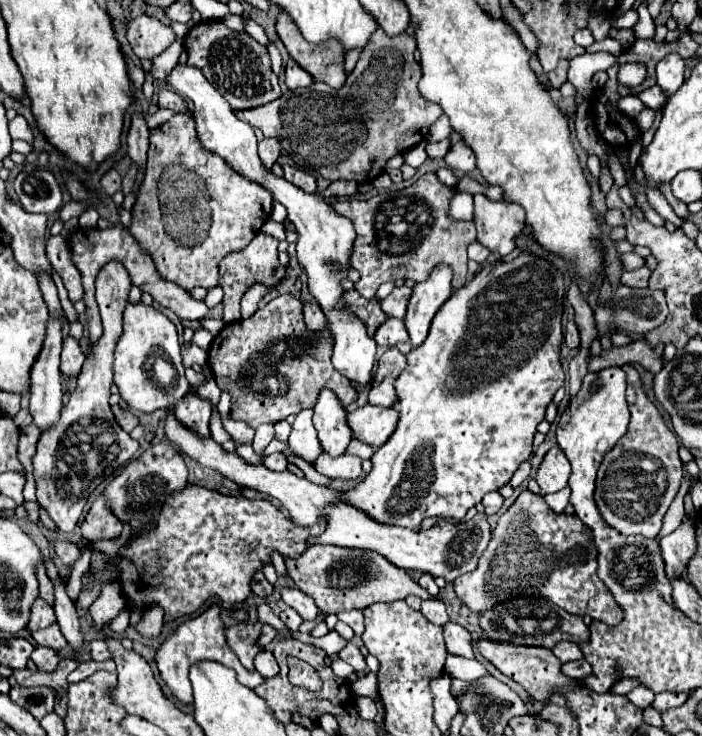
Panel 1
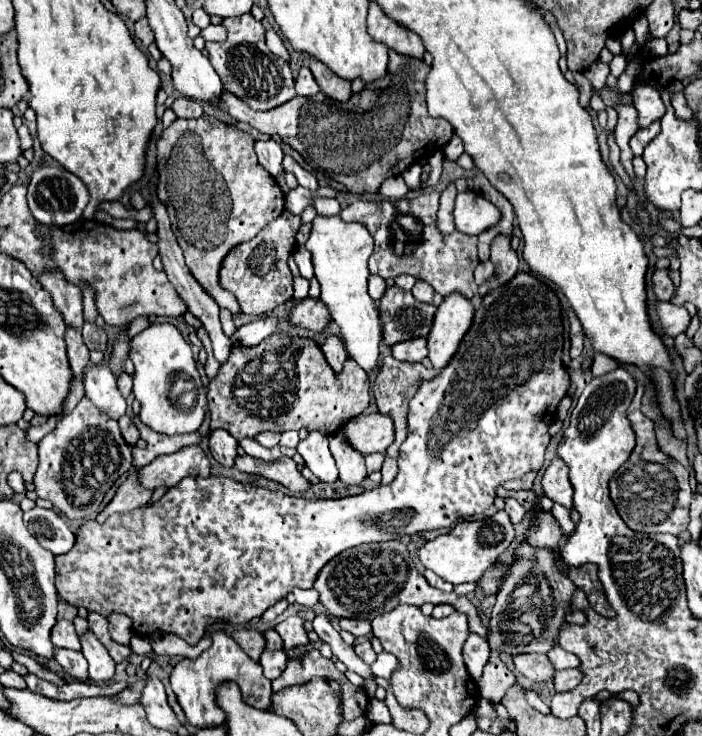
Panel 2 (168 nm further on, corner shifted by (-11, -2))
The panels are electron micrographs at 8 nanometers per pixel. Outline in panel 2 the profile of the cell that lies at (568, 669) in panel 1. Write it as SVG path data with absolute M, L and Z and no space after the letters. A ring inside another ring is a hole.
M571 668L571 670L559 670L553 678L553 684L555 684L555 690L557 692L569 692L573 690L579 682L581 682L583 674L579 672L579 668Z

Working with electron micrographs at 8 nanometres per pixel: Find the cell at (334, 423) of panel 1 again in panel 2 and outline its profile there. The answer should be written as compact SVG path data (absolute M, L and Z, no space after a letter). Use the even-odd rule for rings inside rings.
M341 430L329 438L329 448L331 448L331 454L333 454L335 462L337 462L339 478L341 478L343 484L357 486L357 484L361 484L367 478L365 460L361 456L361 452L355 452L347 444L347 440L345 440Z

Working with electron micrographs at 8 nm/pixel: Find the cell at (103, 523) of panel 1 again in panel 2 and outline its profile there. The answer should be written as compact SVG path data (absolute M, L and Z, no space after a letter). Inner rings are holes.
M129 474L129 478L119 486L117 494L113 496L113 500L103 508L103 512L99 512L97 520L105 522L111 514L119 512L119 514L127 514L133 512L135 508L147 504L153 496L153 490L147 490L139 484L137 474Z

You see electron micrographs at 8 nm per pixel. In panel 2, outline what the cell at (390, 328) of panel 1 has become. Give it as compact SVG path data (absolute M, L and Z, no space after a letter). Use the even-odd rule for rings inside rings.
M413 338L407 342L399 342L393 346L393 356L403 362L421 362L423 358L427 358L427 340Z

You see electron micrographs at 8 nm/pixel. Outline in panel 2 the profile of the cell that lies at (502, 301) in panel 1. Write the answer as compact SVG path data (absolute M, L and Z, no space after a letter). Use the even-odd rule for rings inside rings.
M519 272L507 286L499 286L495 290L491 290L485 298L481 308L475 312L475 320L471 330L467 332L467 336L463 338L457 354L453 356L453 360L449 362L449 366L445 370L439 372L439 376L435 376L429 382L423 382L419 392L413 396L411 404L409 404L409 434L407 440L401 444L401 454L399 454L399 474L395 478L393 484L387 486L379 486L373 490L365 490L363 494L357 496L347 496L347 498L337 498L337 500L317 500L317 498L299 498L299 496L289 496L285 492L271 492L267 488L255 486L255 484L241 484L233 478L223 478L223 476L209 476L209 478L183 478L179 486L173 486L167 490L167 494L163 494L157 502L151 504L143 504L141 508L137 508L135 512L129 514L113 514L109 516L103 524L99 524L97 520L87 520L79 526L77 536L75 536L75 546L71 548L71 552L67 554L59 554L55 556L55 588L57 588L57 596L69 604L69 606L83 606L89 612L97 612L101 616L109 616L111 612L119 612L131 618L133 622L133 632L141 636L151 636L157 632L161 634L175 634L179 638L183 638L185 642L189 642L191 646L195 646L207 626L225 620L231 624L247 624L251 618L261 618L263 612L267 608L271 608L277 600L287 598L287 594L299 586L299 588L313 588L315 576L319 574L319 570L335 556L339 556L339 552L347 550L347 548L355 548L359 544L367 544L367 542L385 542L385 540L397 540L403 536L413 536L421 530L435 530L435 528L449 528L459 520L465 520L469 516L481 514L485 512L493 500L495 500L495 490L501 482L511 480L511 478L521 478L527 472L537 472L543 466L543 458L545 458L545 448L549 444L549 424L555 420L555 410L559 406L559 402L567 396L569 390L569 374L563 368L561 362L561 354L563 354L563 322L561 322L561 304L557 294L547 288L541 280L537 280L531 274Z

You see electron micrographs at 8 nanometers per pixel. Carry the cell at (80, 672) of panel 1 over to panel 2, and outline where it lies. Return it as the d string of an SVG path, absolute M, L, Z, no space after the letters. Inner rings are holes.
M69 682L67 692L59 692L59 700L73 700L73 698L89 698L89 696L107 696L107 694L117 694L117 690L123 690L125 682L113 682L109 686L99 686L99 684L89 684L89 682Z

